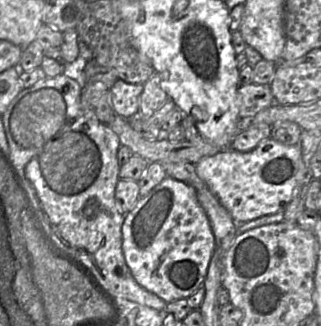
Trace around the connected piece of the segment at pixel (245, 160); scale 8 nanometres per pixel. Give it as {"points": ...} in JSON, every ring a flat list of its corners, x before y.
{"points":[[271,138,248,152,224,149,201,159,195,170,237,224,284,211,305,176,301,145,284,145]]}

